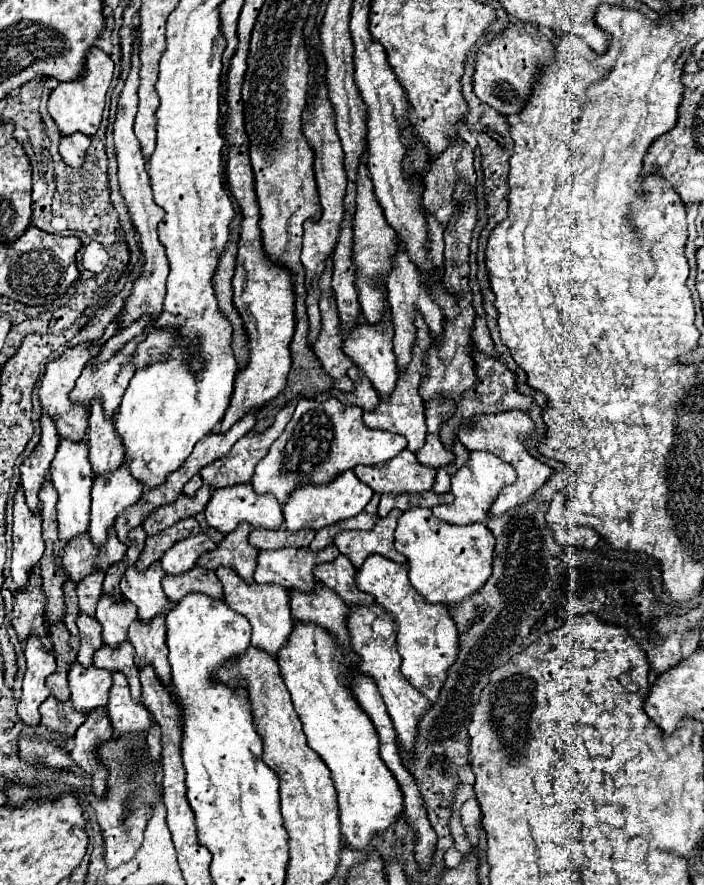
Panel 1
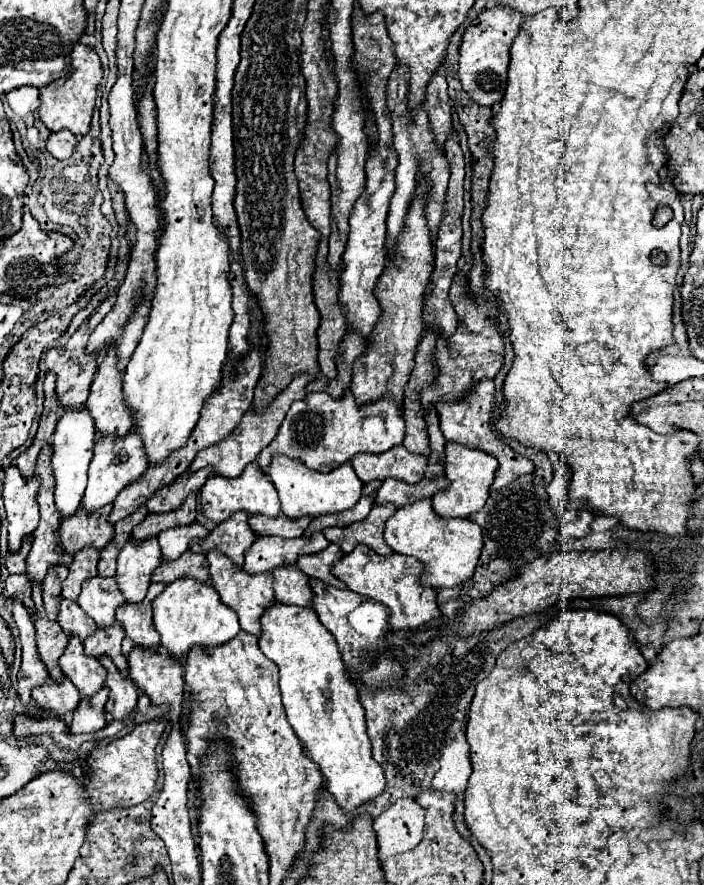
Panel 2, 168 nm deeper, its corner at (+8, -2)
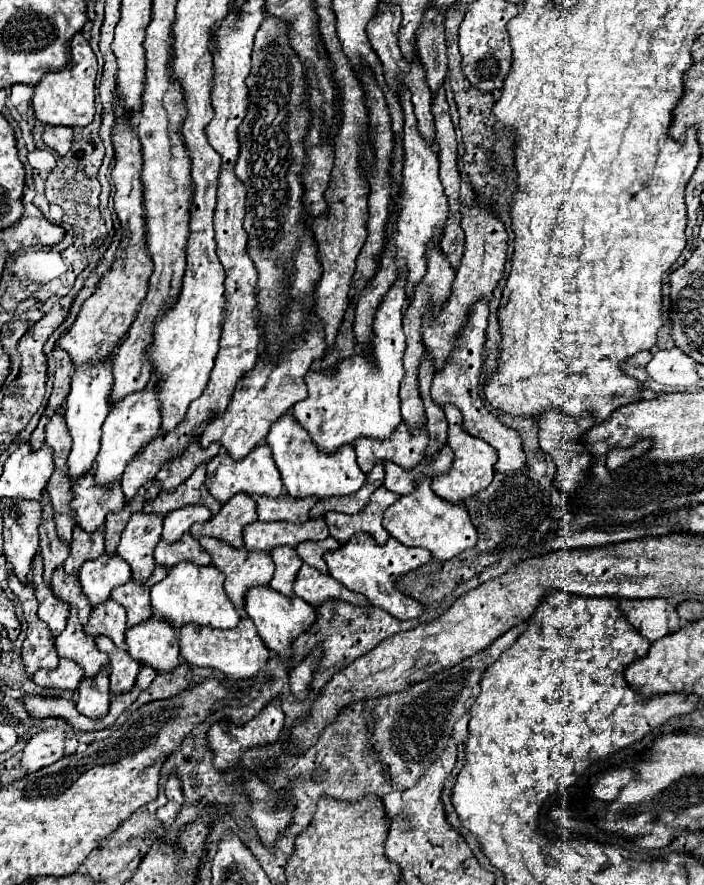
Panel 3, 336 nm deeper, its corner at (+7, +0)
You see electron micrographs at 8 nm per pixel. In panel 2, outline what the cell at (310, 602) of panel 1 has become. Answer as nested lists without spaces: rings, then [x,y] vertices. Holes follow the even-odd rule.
[[[278,567],[272,571],[274,575],[274,591],[276,601],[284,605],[300,605],[300,607],[312,607],[312,587],[310,579],[296,567]]]

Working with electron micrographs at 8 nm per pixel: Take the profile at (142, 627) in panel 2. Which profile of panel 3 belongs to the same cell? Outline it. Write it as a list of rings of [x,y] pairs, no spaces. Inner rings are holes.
[[[157,565],[155,571],[151,573],[151,577],[145,583],[139,581],[129,581],[125,585],[119,585],[117,589],[113,589],[111,597],[121,603],[127,609],[127,627],[139,625],[143,621],[147,621],[153,613],[151,613],[151,601],[149,601],[149,591],[155,583],[159,583],[163,577],[167,575],[167,569],[163,565]]]

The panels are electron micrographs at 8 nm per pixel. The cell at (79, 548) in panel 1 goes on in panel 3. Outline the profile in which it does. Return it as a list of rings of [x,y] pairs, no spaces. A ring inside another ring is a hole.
[[[93,473],[79,477],[79,481],[73,483],[73,491],[75,499],[71,507],[75,511],[77,525],[89,533],[105,523],[107,513],[117,513],[125,505],[119,481],[113,481],[113,485],[97,485]]]

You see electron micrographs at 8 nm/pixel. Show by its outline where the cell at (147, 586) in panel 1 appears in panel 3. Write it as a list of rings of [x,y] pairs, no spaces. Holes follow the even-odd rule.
[[[137,511],[131,515],[125,531],[121,533],[121,541],[117,553],[129,563],[135,581],[147,581],[155,569],[153,549],[157,541],[161,541],[163,531],[163,515]]]

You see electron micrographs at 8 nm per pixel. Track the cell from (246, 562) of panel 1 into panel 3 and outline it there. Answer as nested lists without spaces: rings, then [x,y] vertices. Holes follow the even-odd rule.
[[[237,493],[237,497],[223,503],[217,515],[201,525],[201,535],[211,535],[229,543],[231,547],[241,547],[243,527],[253,521],[257,521],[255,499],[245,493]]]

